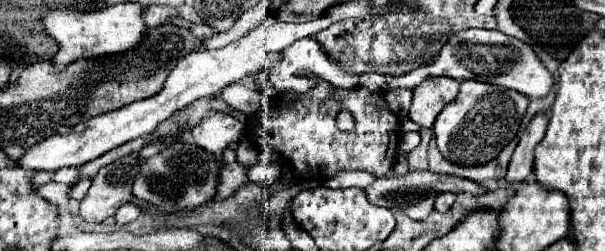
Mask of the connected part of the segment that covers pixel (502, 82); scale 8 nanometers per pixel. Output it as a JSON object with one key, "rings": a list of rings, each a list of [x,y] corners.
{"rings":[[[466,29],[454,33],[446,45],[440,49],[440,53],[434,57],[434,61],[418,65],[416,69],[400,75],[388,75],[386,83],[388,89],[414,89],[418,83],[422,83],[428,75],[446,75],[454,77],[458,81],[476,79],[494,83],[506,89],[514,89],[530,99],[544,97],[552,87],[552,73],[538,61],[536,53],[524,43],[514,37],[508,37],[500,31],[486,31],[486,29]]]}

